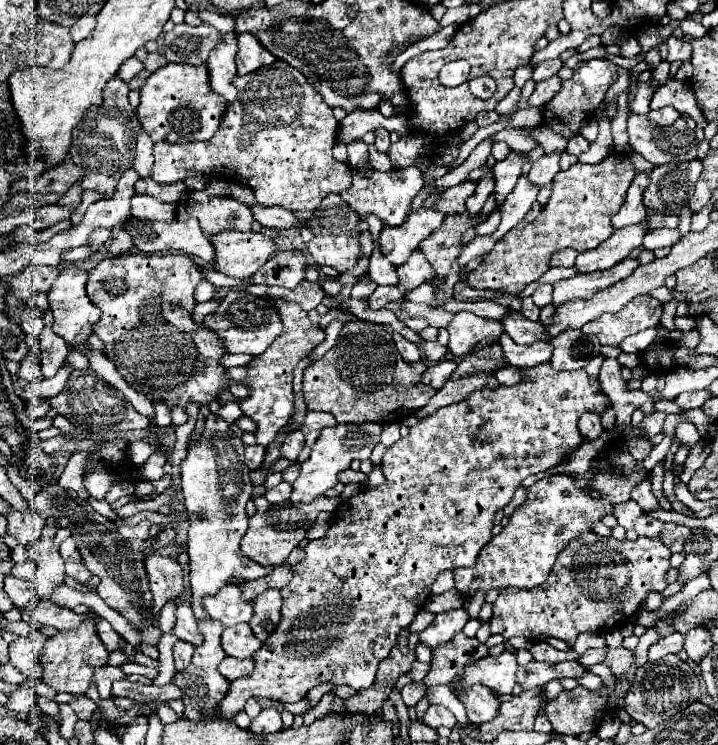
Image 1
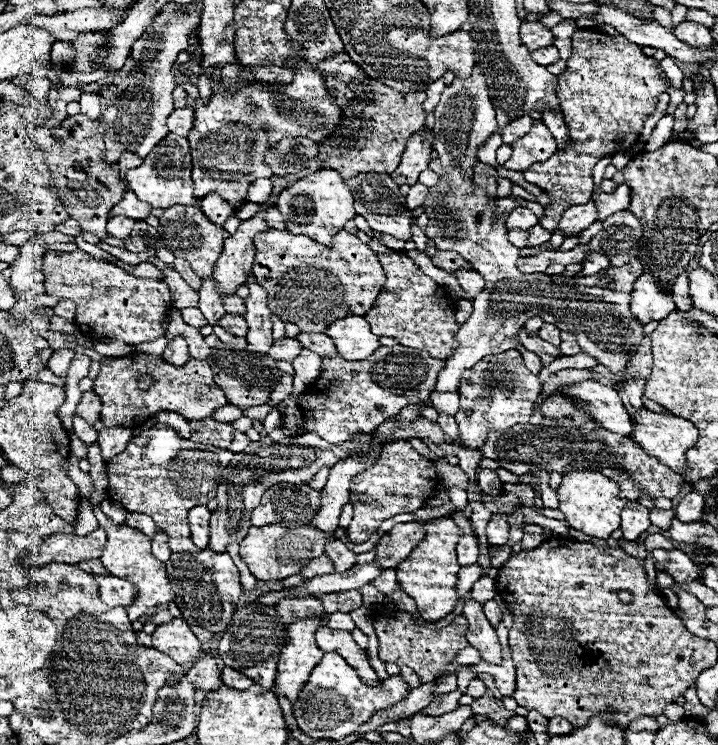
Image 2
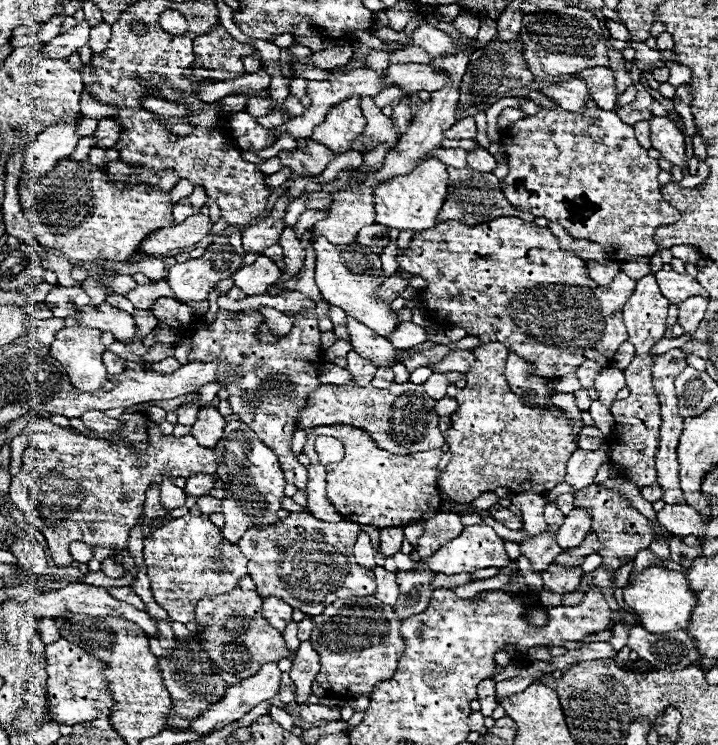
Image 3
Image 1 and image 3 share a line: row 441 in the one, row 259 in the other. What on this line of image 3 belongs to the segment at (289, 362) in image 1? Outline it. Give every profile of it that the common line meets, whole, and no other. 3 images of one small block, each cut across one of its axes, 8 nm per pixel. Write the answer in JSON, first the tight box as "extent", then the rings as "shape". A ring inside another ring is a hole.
{"extent":[234,256,280,297],"shape":[[[258,256],[250,266],[244,266],[234,274],[234,286],[242,288],[246,297],[266,294],[268,288],[280,278],[280,268],[268,256]]]}

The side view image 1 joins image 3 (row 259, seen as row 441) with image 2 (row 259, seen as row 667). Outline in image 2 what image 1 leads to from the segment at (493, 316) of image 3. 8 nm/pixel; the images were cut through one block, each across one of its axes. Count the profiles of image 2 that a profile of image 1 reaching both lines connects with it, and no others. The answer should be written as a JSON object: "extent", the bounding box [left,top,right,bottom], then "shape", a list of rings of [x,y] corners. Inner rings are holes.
{"extent":[252,228,386,332],"shape":[[[274,228],[258,234],[254,246],[256,258],[252,274],[266,290],[272,314],[280,316],[282,322],[296,324],[300,330],[326,332],[334,320],[366,316],[386,282],[386,272],[378,262],[378,254],[346,230],[334,236],[332,248],[308,236]]]}

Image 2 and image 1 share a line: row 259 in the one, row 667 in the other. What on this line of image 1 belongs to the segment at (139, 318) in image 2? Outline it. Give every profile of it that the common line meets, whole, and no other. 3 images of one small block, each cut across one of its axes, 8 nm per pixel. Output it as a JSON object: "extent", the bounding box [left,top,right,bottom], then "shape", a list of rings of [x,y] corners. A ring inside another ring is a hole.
{"extent":[42,620,108,694],"shape":[[[86,620],[80,628],[70,632],[58,632],[56,636],[48,638],[44,652],[42,652],[42,664],[44,664],[44,676],[42,680],[60,690],[60,692],[72,692],[72,694],[84,694],[94,680],[92,670],[96,666],[104,666],[108,660],[108,650],[96,636],[92,620]]]}

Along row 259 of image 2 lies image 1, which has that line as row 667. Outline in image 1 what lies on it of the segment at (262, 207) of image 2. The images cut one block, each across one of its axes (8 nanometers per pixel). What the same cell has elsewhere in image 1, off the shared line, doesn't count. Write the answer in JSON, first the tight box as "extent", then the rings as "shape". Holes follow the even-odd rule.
{"extent":[218,656,254,682],"shape":[[[226,656],[226,658],[220,662],[220,666],[218,666],[220,674],[222,674],[226,680],[230,680],[230,682],[236,680],[236,678],[248,676],[248,672],[252,672],[252,668],[254,668],[254,658],[252,658],[252,656],[244,658],[244,660],[236,660],[236,658],[232,658],[232,656]]]}

